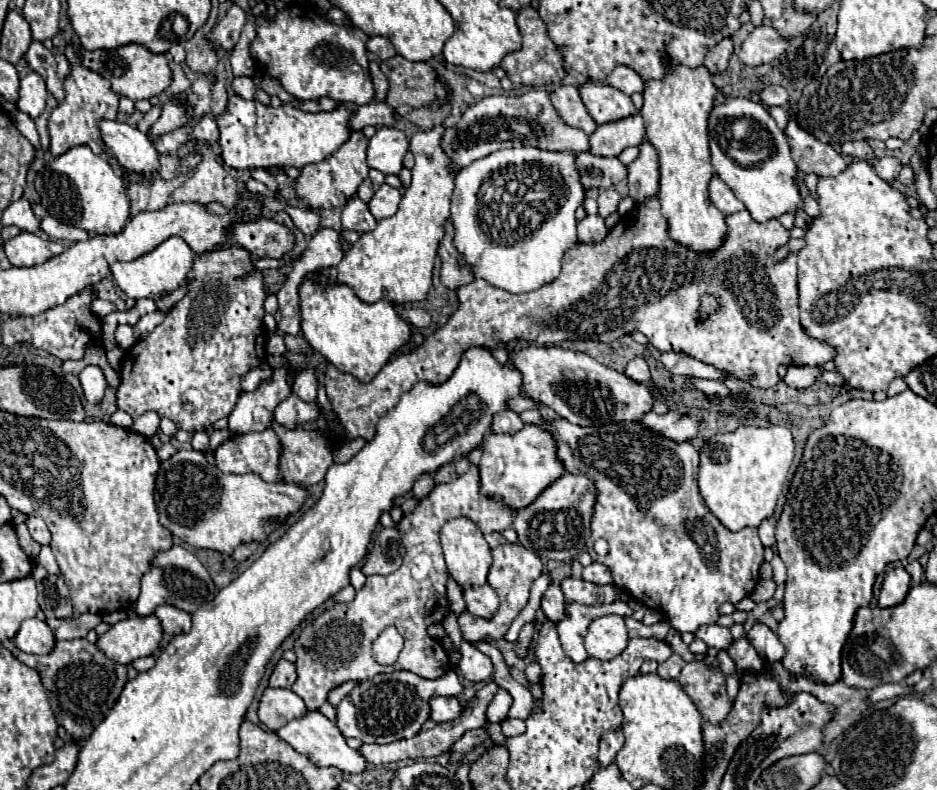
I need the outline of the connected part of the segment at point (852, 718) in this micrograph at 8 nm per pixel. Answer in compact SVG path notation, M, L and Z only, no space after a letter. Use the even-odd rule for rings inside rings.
M774 662L770 668L780 688L784 684L798 684L798 690L806 690L814 694L818 700L836 706L834 720L824 728L824 746L828 746L836 736L840 736L850 724L854 724L868 710L866 692L846 686L842 680L832 686L824 686L824 684L808 682L806 678L790 678L790 674L784 670L780 662Z

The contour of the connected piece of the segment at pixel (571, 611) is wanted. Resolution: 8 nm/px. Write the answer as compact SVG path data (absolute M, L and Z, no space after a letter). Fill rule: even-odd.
M568 602L568 618L562 620L556 628L558 628L558 636L562 642L562 648L566 652L566 656L580 664L584 660L588 660L588 652L584 648L584 636L588 630L588 624L604 614L618 614L618 616L630 616L632 610L626 602L614 602L608 606L584 606L584 604L576 604L576 602Z

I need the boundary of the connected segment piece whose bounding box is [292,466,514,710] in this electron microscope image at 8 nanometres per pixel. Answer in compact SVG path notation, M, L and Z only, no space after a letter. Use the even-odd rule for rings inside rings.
M476 466L448 484L434 486L434 490L424 500L420 500L416 510L396 524L396 530L400 532L406 546L402 566L388 576L368 576L366 584L356 592L352 602L336 602L310 626L304 626L298 642L294 642L294 652L298 656L298 680L294 682L292 692L296 692L306 702L308 710L318 710L324 704L328 692L348 680L362 682L374 678L376 674L394 670L410 670L422 678L434 680L448 670L450 660L446 650L438 640L428 636L426 628L430 624L442 622L450 610L446 600L446 564L442 564L440 528L446 520L456 516L470 518L484 534L504 532L514 522L512 512L502 502L480 494ZM388 626L394 626L402 634L404 648L392 666L382 666L372 658L370 646Z

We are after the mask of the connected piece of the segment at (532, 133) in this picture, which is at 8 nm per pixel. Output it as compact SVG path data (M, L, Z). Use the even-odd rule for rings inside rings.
M530 90L522 96L486 96L480 102L468 106L456 126L448 126L440 148L450 158L450 170L458 172L460 168L472 164L478 158L484 158L496 150L512 146L536 146L542 150L572 150L586 152L588 136L582 130L566 126L552 102L550 94L544 90Z

